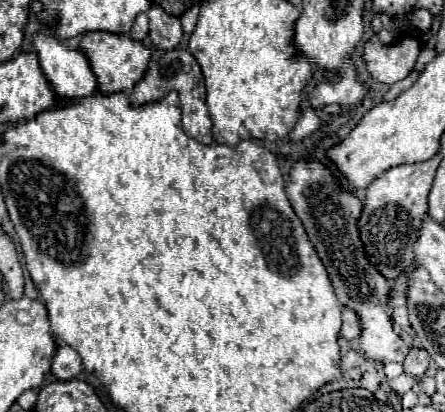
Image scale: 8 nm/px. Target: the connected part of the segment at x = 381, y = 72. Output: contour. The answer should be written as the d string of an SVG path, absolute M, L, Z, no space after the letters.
M370 37L364 43L362 59L366 61L366 69L374 81L392 85L412 71L418 55L420 41L414 37L406 37L398 45L382 45L378 37Z

